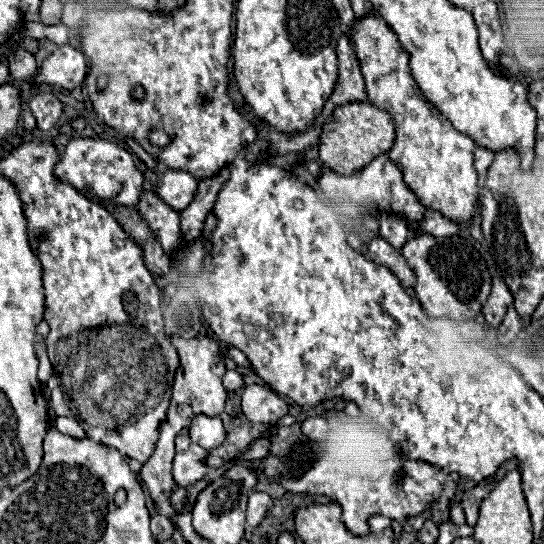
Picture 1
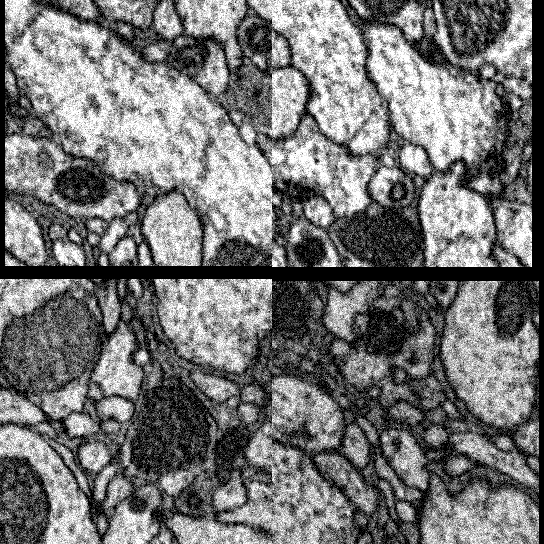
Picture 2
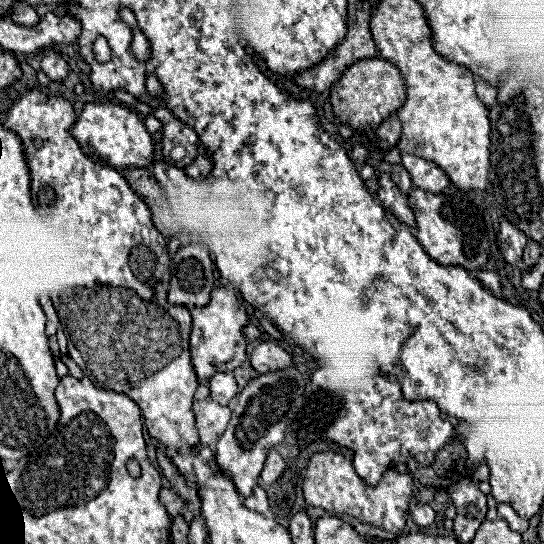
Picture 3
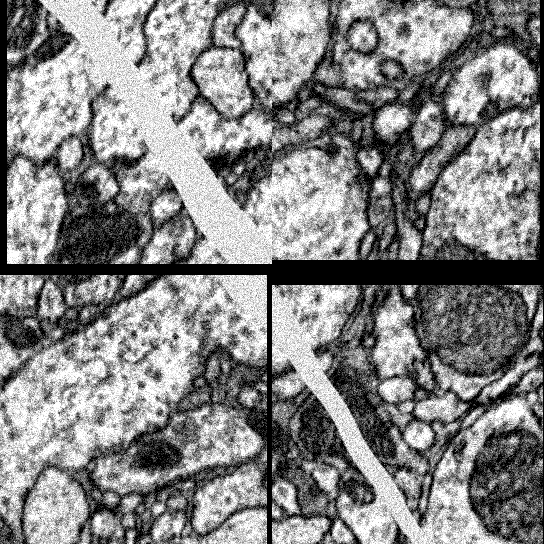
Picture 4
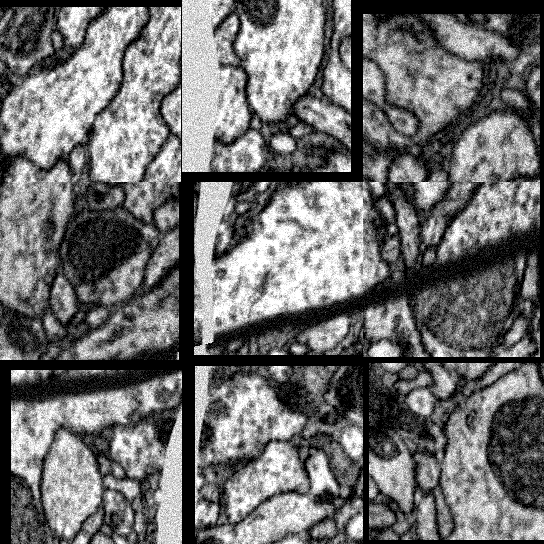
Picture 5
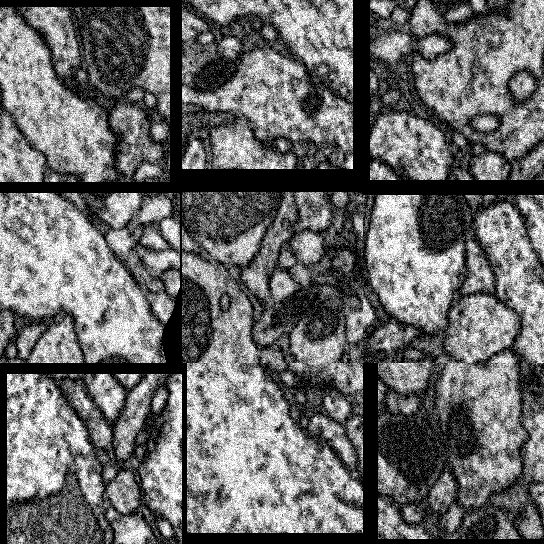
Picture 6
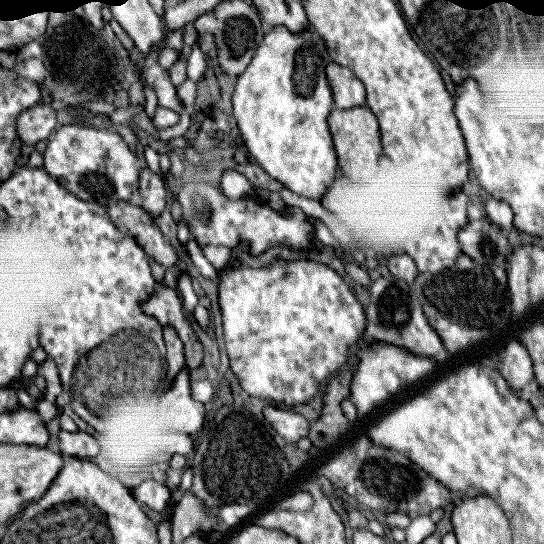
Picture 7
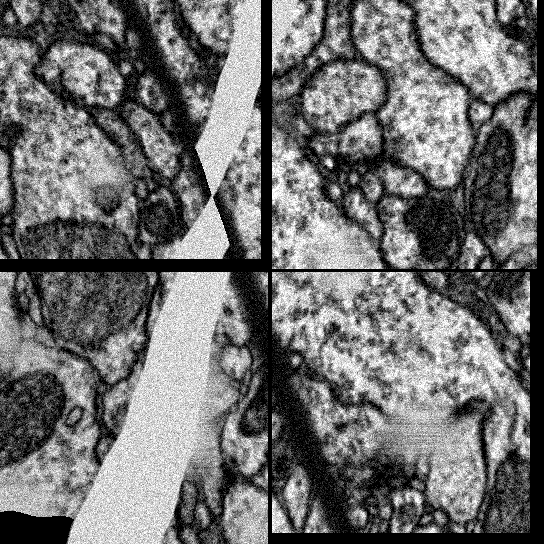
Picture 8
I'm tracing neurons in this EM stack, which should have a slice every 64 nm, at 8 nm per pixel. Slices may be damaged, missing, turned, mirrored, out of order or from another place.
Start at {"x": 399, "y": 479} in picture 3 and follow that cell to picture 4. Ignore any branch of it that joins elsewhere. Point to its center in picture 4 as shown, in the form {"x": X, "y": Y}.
{"x": 210, "y": 506}

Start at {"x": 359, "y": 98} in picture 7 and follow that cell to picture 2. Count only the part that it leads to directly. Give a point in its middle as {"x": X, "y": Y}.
{"x": 277, "y": 51}

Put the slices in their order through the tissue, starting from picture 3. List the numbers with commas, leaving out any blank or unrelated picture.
3, 8, 1, 6, 5, 4, 2, 7

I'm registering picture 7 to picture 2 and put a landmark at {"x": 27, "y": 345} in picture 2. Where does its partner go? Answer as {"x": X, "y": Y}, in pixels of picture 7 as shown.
{"x": 93, "y": 378}

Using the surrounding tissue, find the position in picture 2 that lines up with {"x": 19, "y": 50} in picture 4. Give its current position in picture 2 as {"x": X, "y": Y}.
{"x": 464, "y": 53}

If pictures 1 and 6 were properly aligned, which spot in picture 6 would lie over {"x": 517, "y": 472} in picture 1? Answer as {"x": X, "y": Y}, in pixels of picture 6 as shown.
{"x": 74, "y": 312}

